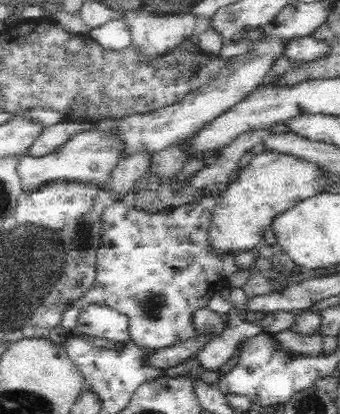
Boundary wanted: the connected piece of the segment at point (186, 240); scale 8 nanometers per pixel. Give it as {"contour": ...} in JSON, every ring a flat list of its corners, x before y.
{"contour":[[218,195,207,197,199,204,191,206,181,205,161,213,149,213,136,207,131,200,121,199,107,202,106,209,102,214,103,230,100,238,100,249,97,252,96,267,97,276,93,287,77,299,73,305,63,314,61,325,67,337,85,338,79,328,77,319,81,311,85,311,89,305,104,305,110,307,128,317,128,331,131,340,140,347,149,351,171,347,175,343,185,342,197,335,193,329,191,318,196,309,205,308,209,299,219,294,228,287,228,279,242,269,236,265,236,257,221,255,222,257,211,257,206,253,206,244,209,243,207,227,211,211,217,203]]}

